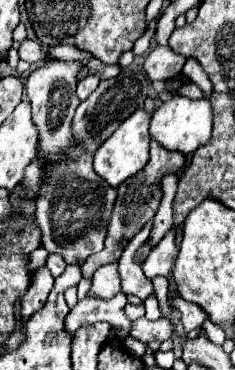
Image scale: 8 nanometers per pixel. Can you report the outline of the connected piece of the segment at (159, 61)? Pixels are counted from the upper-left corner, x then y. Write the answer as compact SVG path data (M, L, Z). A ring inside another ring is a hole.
M156 46L148 54L148 58L144 62L144 70L152 82L154 80L166 80L166 78L180 74L184 68L184 62L186 62L186 58L176 54L172 48Z

